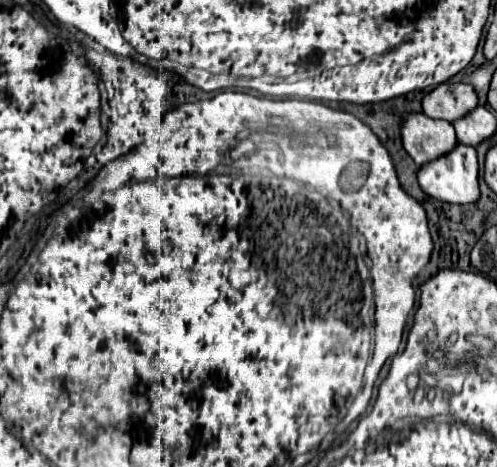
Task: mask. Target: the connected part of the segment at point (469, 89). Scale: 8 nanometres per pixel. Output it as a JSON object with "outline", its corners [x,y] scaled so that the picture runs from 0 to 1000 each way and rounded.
{"outline":[[[889,178],[849,212],[849,238],[869,255],[893,255],[901,263],[922,259],[958,233],[962,208],[950,182],[938,178]]]}

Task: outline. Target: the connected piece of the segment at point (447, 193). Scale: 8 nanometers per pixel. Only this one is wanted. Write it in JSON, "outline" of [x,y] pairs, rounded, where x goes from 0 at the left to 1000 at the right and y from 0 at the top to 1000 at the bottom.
{"outline":[[[922,310],[909,328],[845,358],[841,366],[841,388],[845,400],[857,418],[881,426],[881,430],[897,430],[897,435],[918,435],[918,439],[946,439],[958,435],[966,426],[966,388],[962,388],[962,332],[954,315],[938,315],[938,310]]]}

